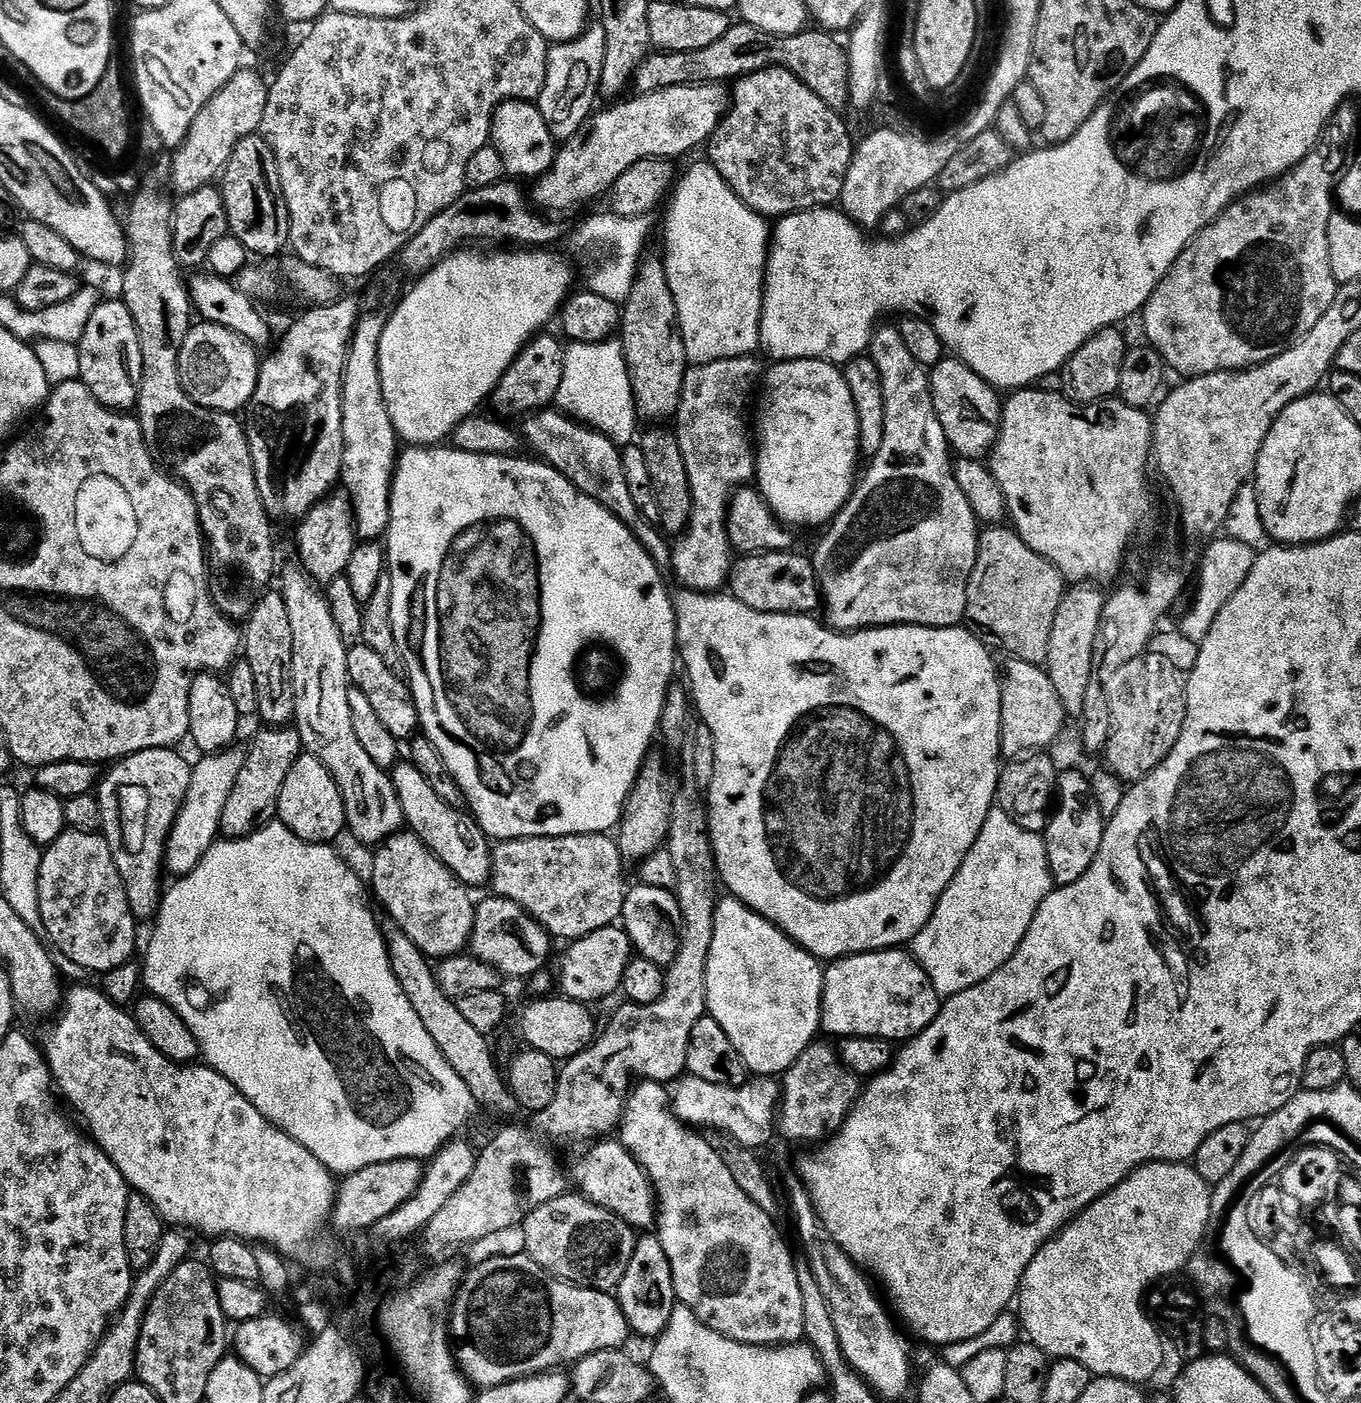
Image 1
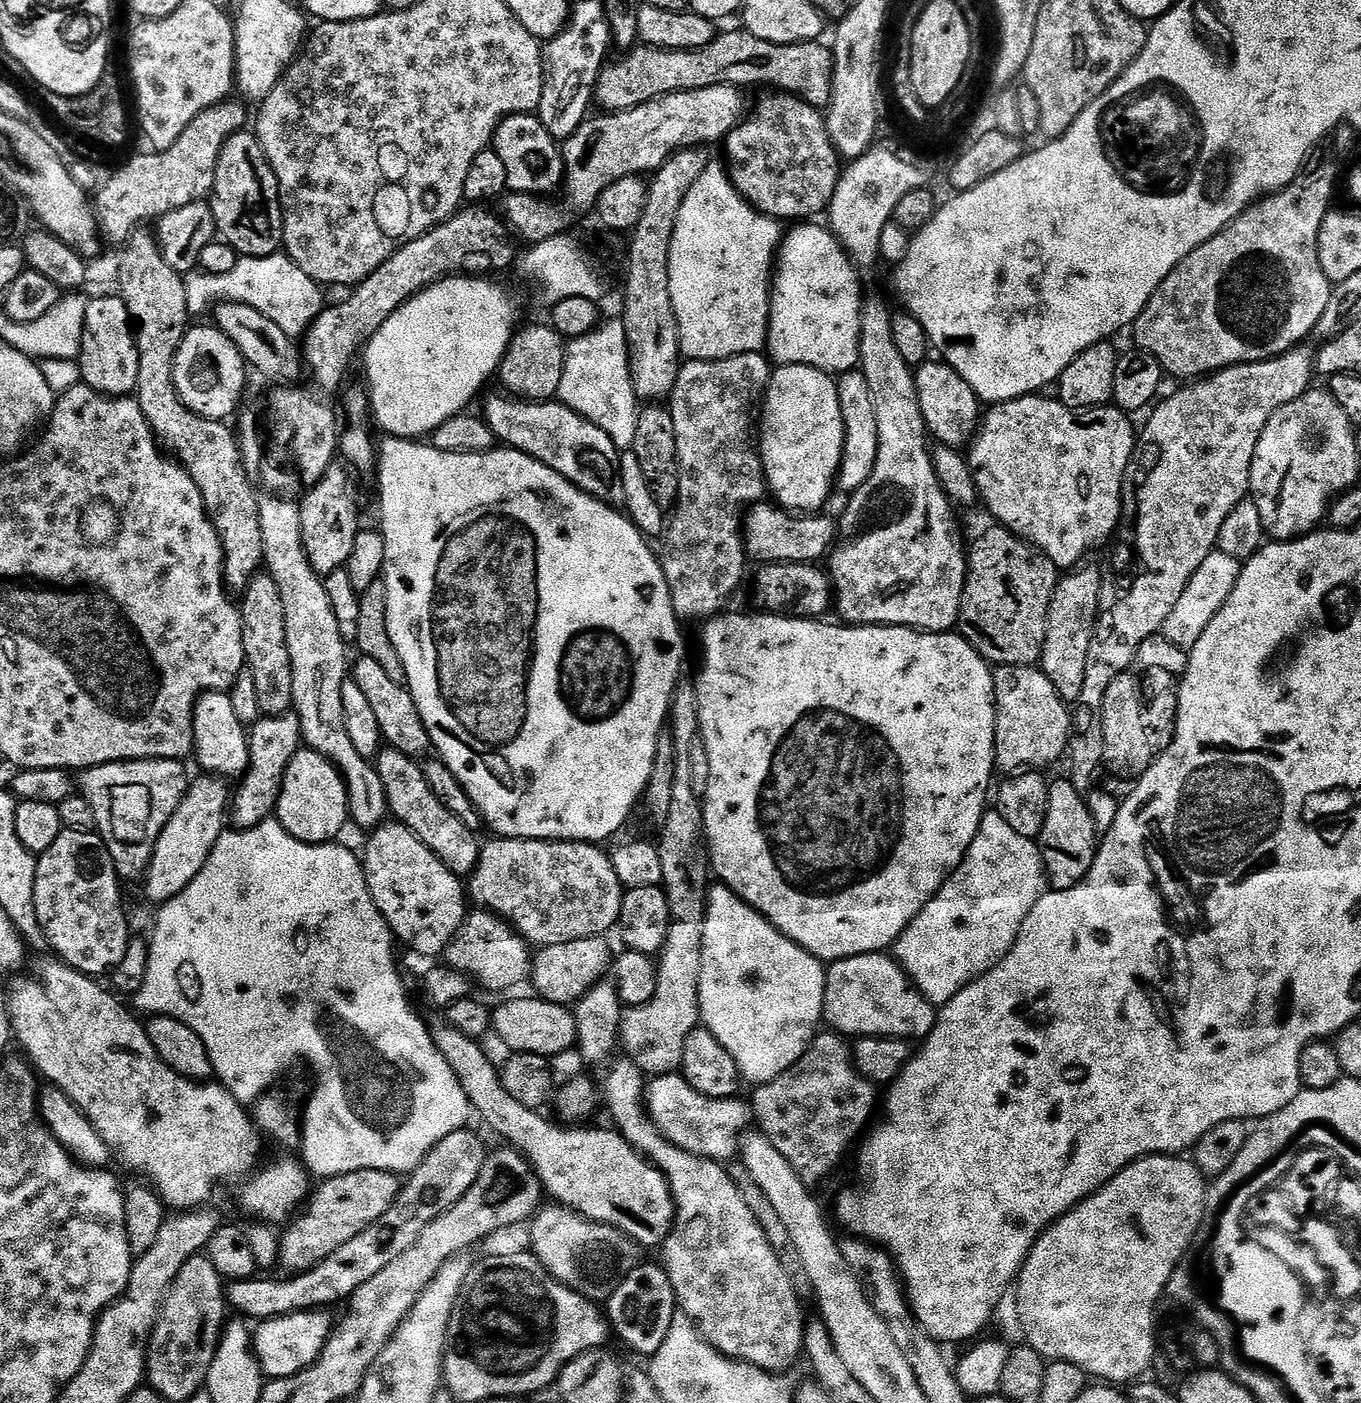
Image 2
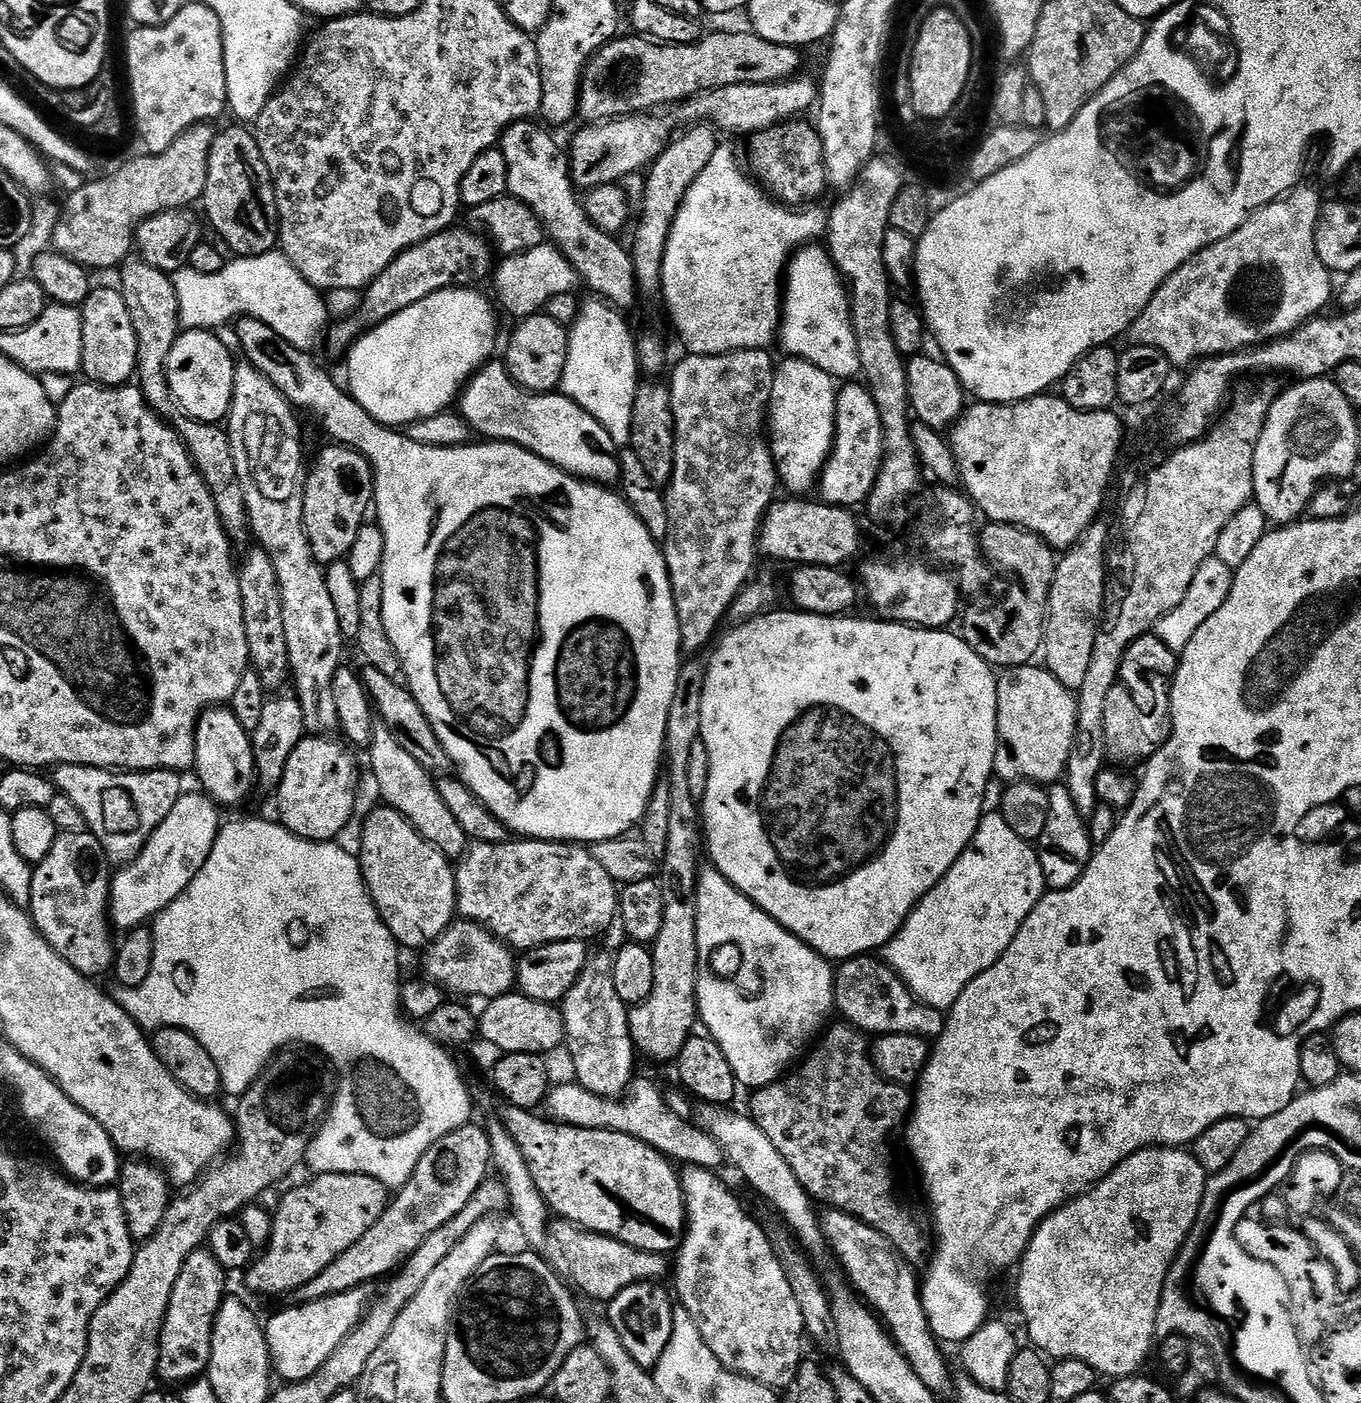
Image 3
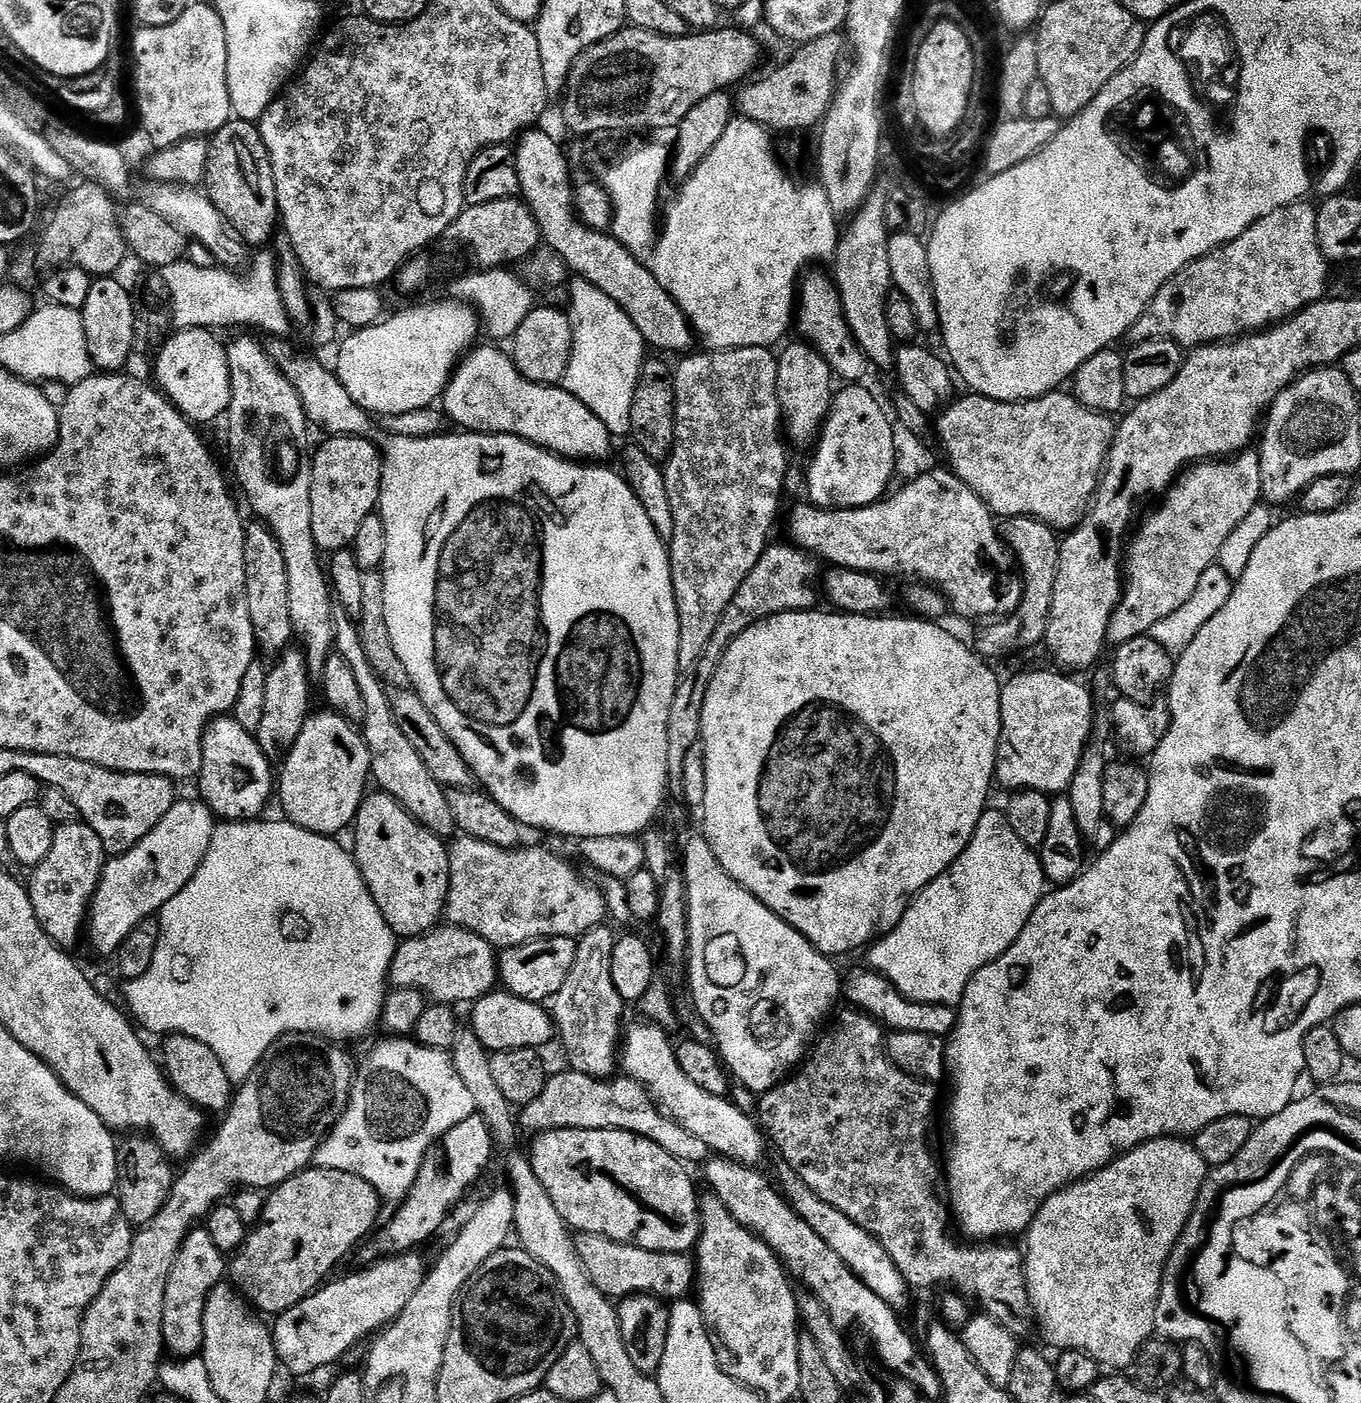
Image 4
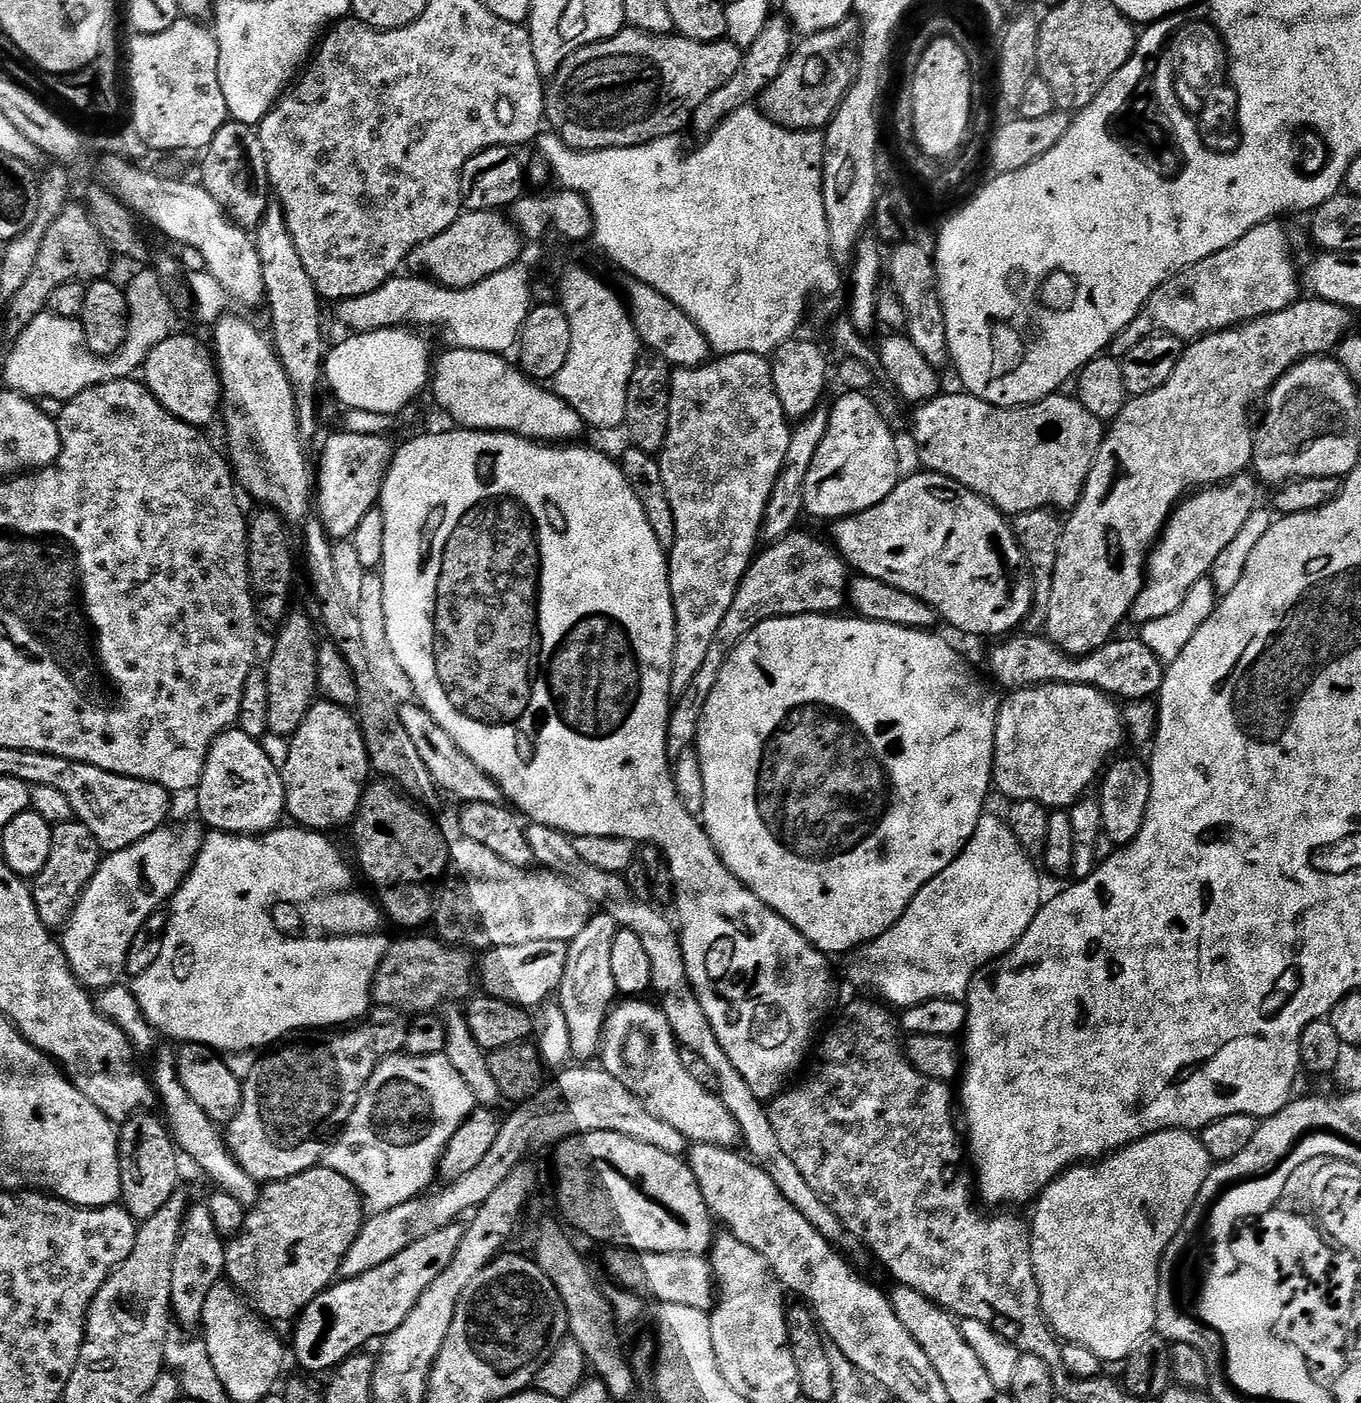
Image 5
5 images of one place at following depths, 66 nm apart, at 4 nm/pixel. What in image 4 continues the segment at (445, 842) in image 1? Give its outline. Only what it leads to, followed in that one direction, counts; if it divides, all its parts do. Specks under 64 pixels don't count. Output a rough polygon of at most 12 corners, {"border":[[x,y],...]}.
{"border":[[333,611],[335,655],[362,693],[375,787],[436,836],[457,831],[444,785],[394,718],[357,621]]}

